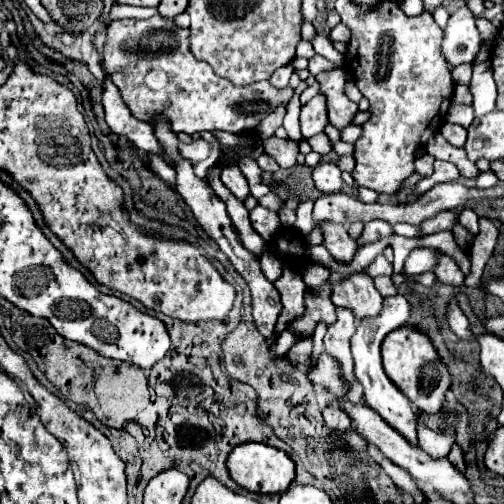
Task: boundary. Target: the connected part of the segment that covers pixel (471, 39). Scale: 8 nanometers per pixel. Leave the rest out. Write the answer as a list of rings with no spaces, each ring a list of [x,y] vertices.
[[[464,4],[458,12],[454,12],[444,28],[442,54],[454,66],[462,62],[472,62],[480,50],[480,32],[476,28],[476,16]]]

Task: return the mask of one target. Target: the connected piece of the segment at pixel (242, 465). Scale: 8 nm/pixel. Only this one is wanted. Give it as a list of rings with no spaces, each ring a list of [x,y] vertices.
[[[246,442],[246,444],[236,446],[230,452],[226,466],[238,486],[242,486],[250,492],[260,492],[260,494],[284,492],[292,486],[292,482],[296,478],[296,464],[292,462],[292,458],[286,452],[266,446],[266,444],[258,444],[258,442]]]

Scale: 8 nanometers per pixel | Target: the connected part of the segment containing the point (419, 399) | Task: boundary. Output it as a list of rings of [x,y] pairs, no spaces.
[[[400,326],[392,330],[382,342],[382,362],[388,378],[400,388],[402,394],[410,398],[416,408],[428,414],[436,414],[442,410],[442,402],[446,390],[452,384],[452,376],[426,332],[416,326]]]

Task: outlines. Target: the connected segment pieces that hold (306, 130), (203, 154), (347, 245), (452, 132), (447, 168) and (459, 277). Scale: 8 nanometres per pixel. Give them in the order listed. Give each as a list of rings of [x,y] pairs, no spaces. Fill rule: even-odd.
[[[318,94],[316,98],[312,100],[324,100],[324,108],[320,104],[314,104],[314,102],[306,102],[302,106],[302,112],[300,112],[300,126],[302,126],[302,136],[304,138],[310,138],[314,134],[320,134],[324,132],[324,128],[328,126],[328,108],[326,108],[326,96],[324,94]]]
[[[198,138],[198,140],[190,142],[190,144],[180,144],[180,154],[184,158],[192,160],[194,164],[200,162],[200,160],[206,160],[210,156],[210,152],[212,152],[212,144],[206,142],[204,138]]]
[[[322,224],[324,246],[338,262],[350,262],[356,254],[356,240],[352,240],[342,224]]]
[[[444,124],[442,136],[444,136],[452,146],[462,148],[464,142],[466,142],[466,128],[460,126],[460,124]]]
[[[434,160],[434,174],[430,176],[430,188],[440,182],[452,182],[458,178],[458,168],[444,160]]]
[[[442,256],[438,266],[434,268],[434,274],[438,276],[438,280],[442,284],[450,284],[454,288],[460,288],[464,290],[464,272],[458,268],[458,264],[450,258],[450,256]]]

